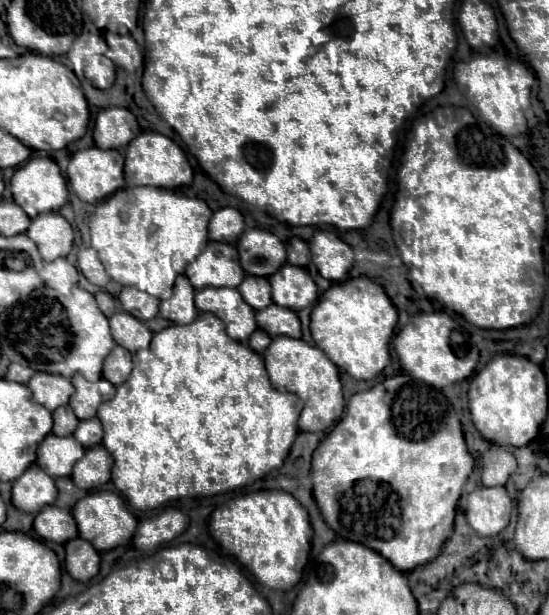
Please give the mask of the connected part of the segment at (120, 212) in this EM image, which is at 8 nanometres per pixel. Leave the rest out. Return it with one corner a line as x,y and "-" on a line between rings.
126,187
96,207
90,221
92,247
114,281
168,299
176,277
206,247
210,217
212,211
202,199
182,197
158,187

